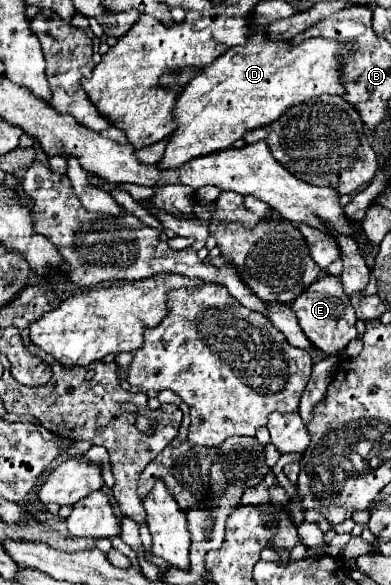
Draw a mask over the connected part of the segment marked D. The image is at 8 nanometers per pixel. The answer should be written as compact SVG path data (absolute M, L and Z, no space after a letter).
M255 34L249 38L245 46L235 46L227 50L223 56L219 56L213 64L205 66L181 92L175 108L175 118L179 122L177 130L167 138L167 150L163 160L157 164L159 168L177 168L193 158L199 158L203 154L219 152L229 148L235 140L239 140L247 130L267 126L275 122L289 106L317 98L321 94L335 94L343 96L343 86L339 84L339 50L349 50L351 44L343 44L337 40L327 38L309 38L301 42L299 46L293 46L291 42L271 42L265 34Z

